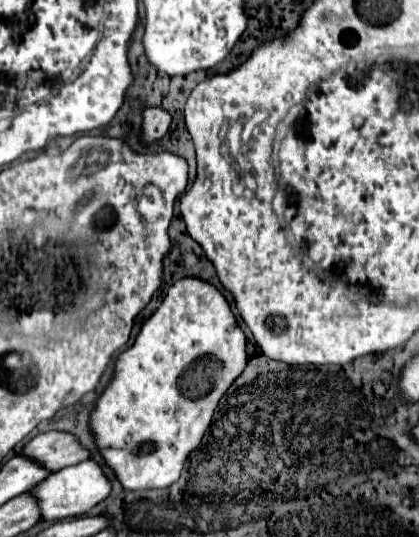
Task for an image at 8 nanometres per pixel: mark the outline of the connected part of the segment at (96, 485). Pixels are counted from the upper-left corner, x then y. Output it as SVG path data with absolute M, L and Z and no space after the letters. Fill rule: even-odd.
M94 459L82 461L78 465L60 469L52 473L38 489L32 489L32 493L38 497L38 505L42 507L42 519L44 521L60 521L76 515L88 513L92 507L102 503L112 493L112 483L106 477L102 465L98 465Z

